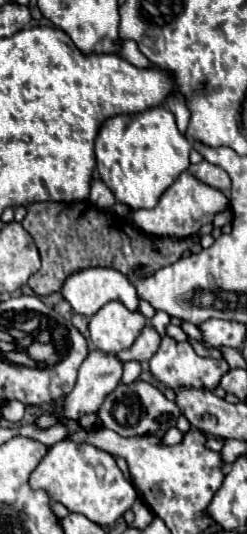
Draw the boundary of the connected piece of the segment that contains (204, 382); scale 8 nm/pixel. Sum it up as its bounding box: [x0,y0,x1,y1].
[149,337,229,391]

